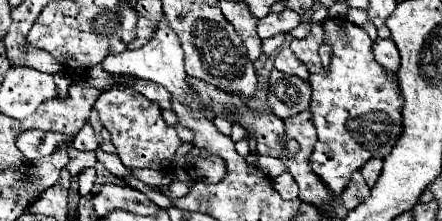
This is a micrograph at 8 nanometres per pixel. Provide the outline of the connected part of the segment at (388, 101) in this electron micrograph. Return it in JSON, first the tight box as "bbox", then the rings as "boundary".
{"bbox":[308,17,404,196],"boundary":[[[326,17],[322,21],[322,27],[324,27],[324,43],[330,45],[332,49],[332,63],[328,71],[320,71],[316,75],[310,75],[308,79],[312,85],[310,111],[312,111],[312,121],[318,129],[318,141],[310,159],[312,159],[312,167],[316,167],[316,175],[330,187],[334,195],[340,196],[344,187],[348,185],[352,173],[360,171],[360,167],[372,157],[384,159],[400,139],[404,129],[402,127],[404,97],[400,95],[398,75],[388,73],[388,69],[376,61],[372,51],[372,39],[360,25],[354,25],[342,17],[340,19]]]}

